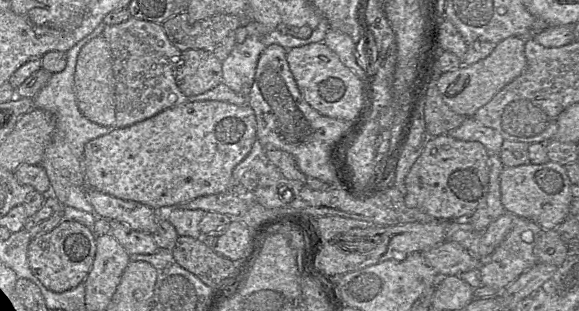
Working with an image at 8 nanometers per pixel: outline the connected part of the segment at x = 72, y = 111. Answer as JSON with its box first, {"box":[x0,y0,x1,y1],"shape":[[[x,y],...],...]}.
{"box":[32,36,114,213],"shape":[[[86,36],[66,52],[67,63],[61,72],[53,73],[47,84],[32,98],[35,108],[53,115],[55,131],[52,141],[46,148],[40,165],[50,181],[50,193],[62,206],[72,207],[87,213],[93,213],[93,207],[86,198],[86,180],[83,164],[85,145],[98,137],[108,134],[114,128],[108,128],[89,121],[79,111],[74,91],[74,72],[78,54],[89,42]]]}

